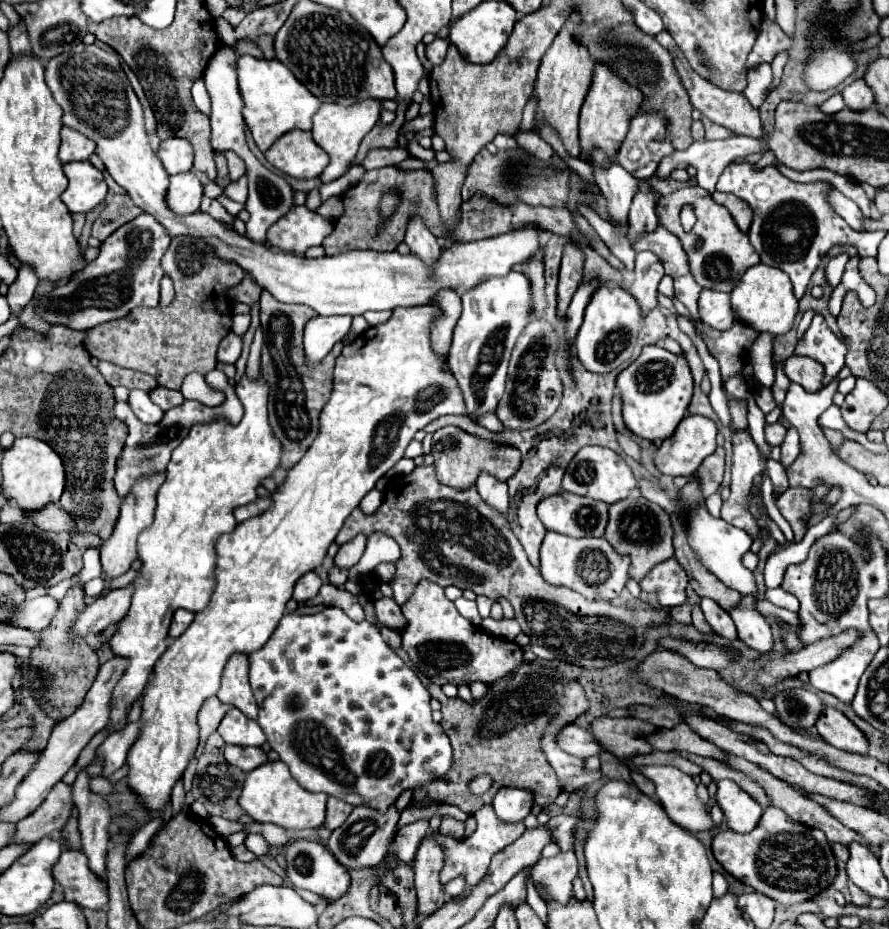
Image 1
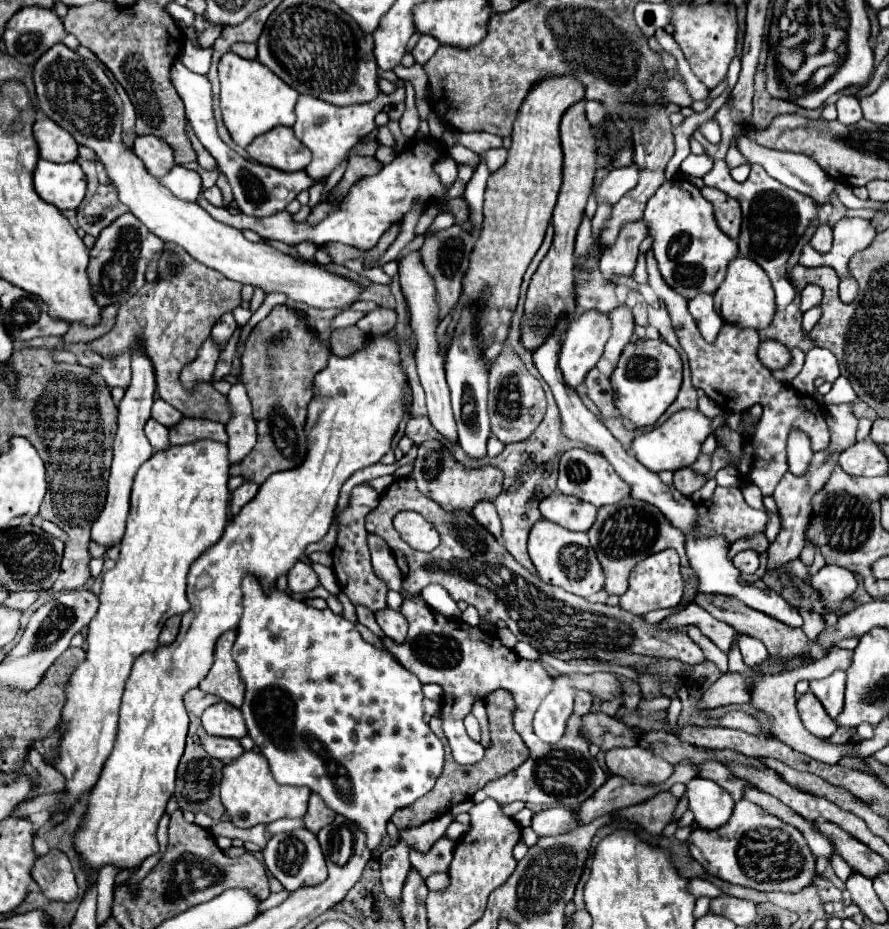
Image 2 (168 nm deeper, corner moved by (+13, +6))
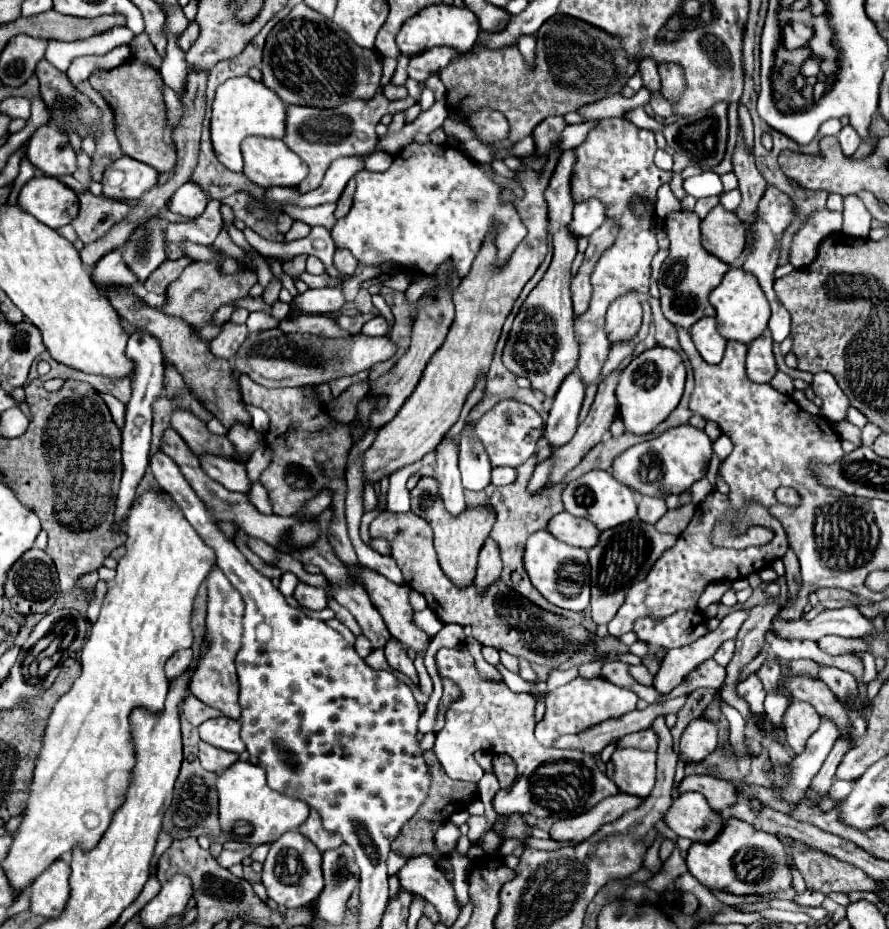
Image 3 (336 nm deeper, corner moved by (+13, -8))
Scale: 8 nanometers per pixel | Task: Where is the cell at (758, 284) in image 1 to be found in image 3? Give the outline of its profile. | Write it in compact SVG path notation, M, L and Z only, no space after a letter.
M731 268L721 280L721 284L711 292L709 302L717 312L715 314L717 328L721 336L727 340L751 344L753 340L757 340L757 336L763 336L763 332L767 330L769 302L765 300L765 294L761 292L759 280L751 272L745 272L741 268Z

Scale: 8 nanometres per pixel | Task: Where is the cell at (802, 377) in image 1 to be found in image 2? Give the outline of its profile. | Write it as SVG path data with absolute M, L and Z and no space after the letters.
M763 340L759 344L757 356L769 370L777 370L777 368L787 366L787 362L791 358L791 352L777 340Z

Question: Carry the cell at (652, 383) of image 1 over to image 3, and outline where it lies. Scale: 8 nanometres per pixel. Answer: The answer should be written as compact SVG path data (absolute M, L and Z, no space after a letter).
M655 346L635 356L629 366L621 372L617 386L617 402L619 402L619 418L625 424L627 432L633 434L649 434L657 424L661 424L679 404L685 386L685 366L677 352Z

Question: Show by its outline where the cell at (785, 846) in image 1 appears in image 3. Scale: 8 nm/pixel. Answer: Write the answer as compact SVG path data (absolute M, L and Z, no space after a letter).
M725 818L721 834L713 842L693 842L687 854L689 872L709 890L733 892L735 896L785 892L793 886L793 872L787 864L787 852L783 842L775 834L755 830L751 824Z

